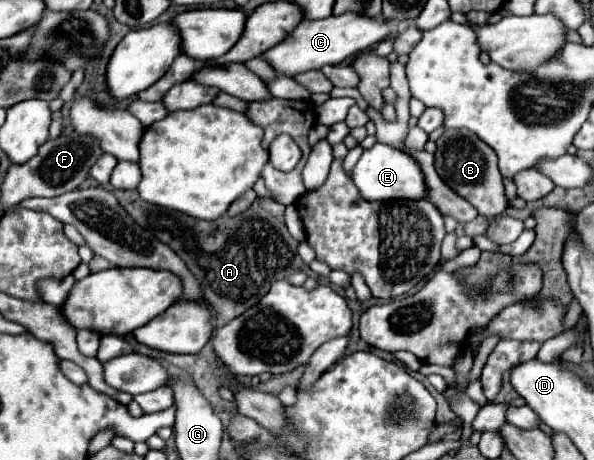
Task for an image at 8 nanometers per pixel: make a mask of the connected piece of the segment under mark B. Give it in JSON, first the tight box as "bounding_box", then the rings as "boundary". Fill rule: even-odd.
{"bounding_box":[435,129,507,219],"boundary":[[[445,129],[445,133],[437,139],[435,169],[437,169],[439,177],[455,193],[459,193],[463,199],[467,199],[479,211],[479,215],[493,219],[507,209],[507,199],[505,199],[505,191],[503,191],[503,177],[497,169],[497,155],[473,131]]]}

